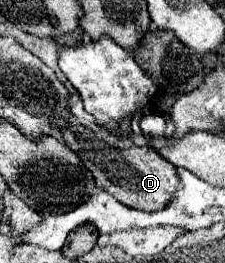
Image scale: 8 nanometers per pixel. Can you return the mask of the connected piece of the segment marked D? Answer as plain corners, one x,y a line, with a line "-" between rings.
69,125
67,129
63,129
63,139
67,141
67,147
75,151
93,173
97,187
105,189
127,207
141,211
163,209
163,205
171,201
175,189
179,187
179,175
175,165
171,165
149,147
137,147
129,137
121,137
107,129
91,131
83,125

